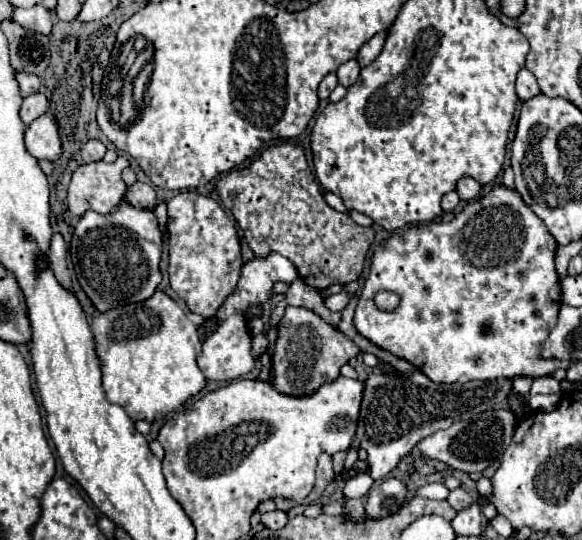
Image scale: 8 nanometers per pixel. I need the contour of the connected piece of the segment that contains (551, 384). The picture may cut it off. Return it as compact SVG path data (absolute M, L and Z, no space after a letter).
M553 376L535 378L531 384L531 394L561 394L561 386Z

